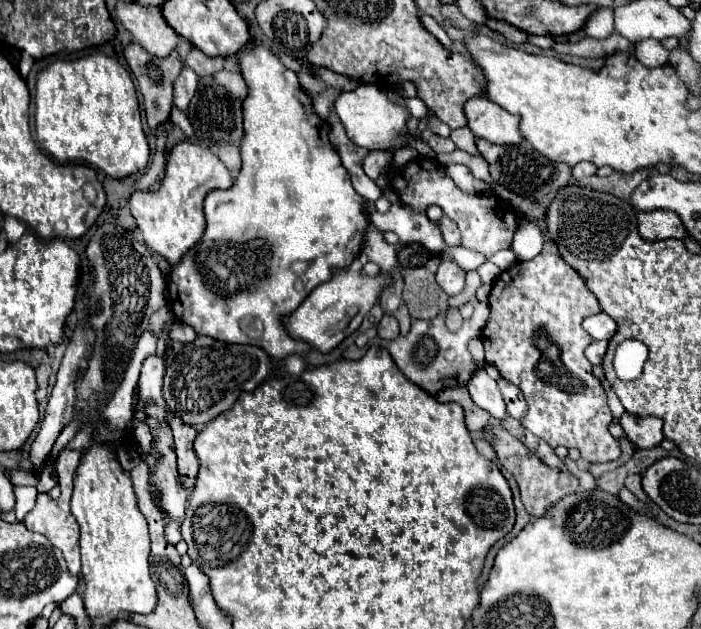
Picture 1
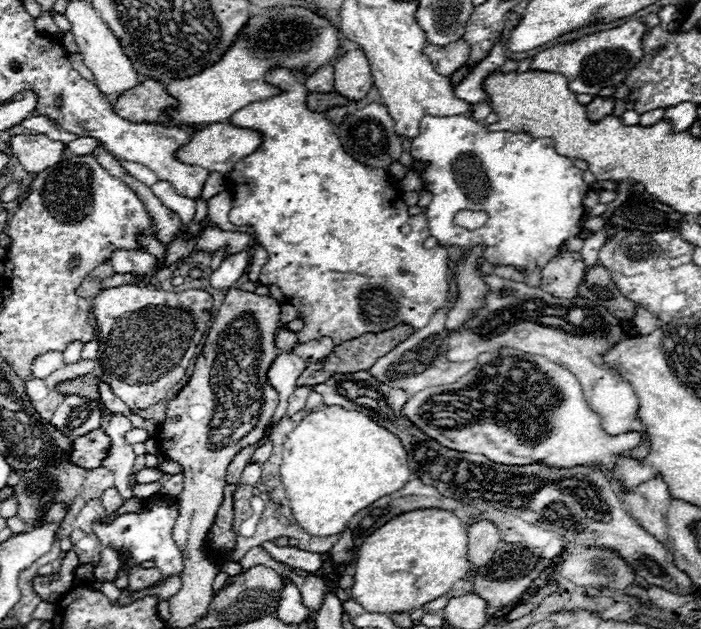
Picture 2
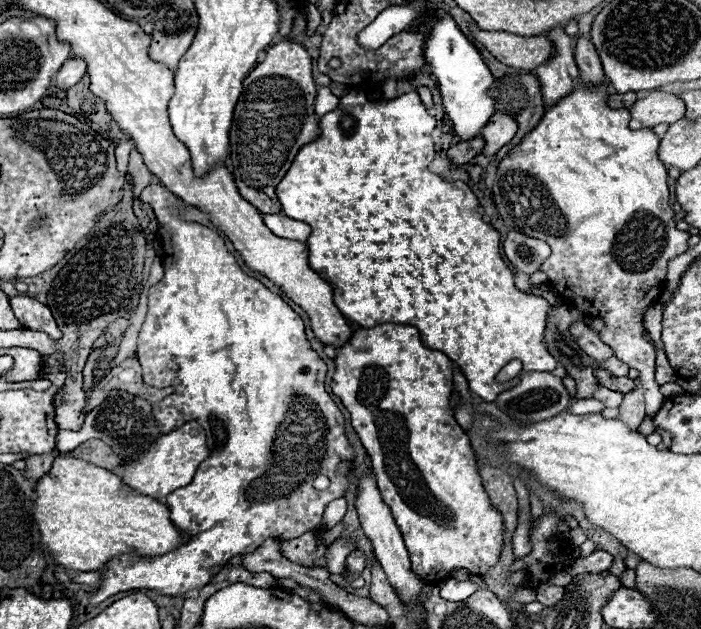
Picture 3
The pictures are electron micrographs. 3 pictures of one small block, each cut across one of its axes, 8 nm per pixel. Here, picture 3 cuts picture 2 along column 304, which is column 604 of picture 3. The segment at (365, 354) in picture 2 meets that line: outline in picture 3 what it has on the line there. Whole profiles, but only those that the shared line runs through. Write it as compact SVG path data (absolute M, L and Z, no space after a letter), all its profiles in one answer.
M598 368L598 370L596 370L596 378L598 378L598 382L600 382L604 388L614 390L614 392L628 394L630 390L634 390L634 380L630 380L628 376L624 376L624 378L620 378L620 376L610 376L608 370Z

